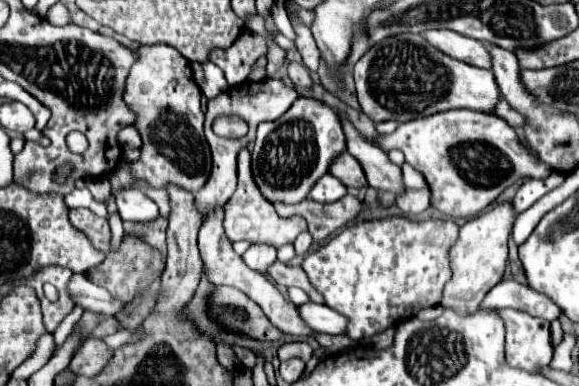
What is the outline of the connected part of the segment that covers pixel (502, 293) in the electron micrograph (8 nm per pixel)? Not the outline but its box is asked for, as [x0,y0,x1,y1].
[480,279,562,321]

